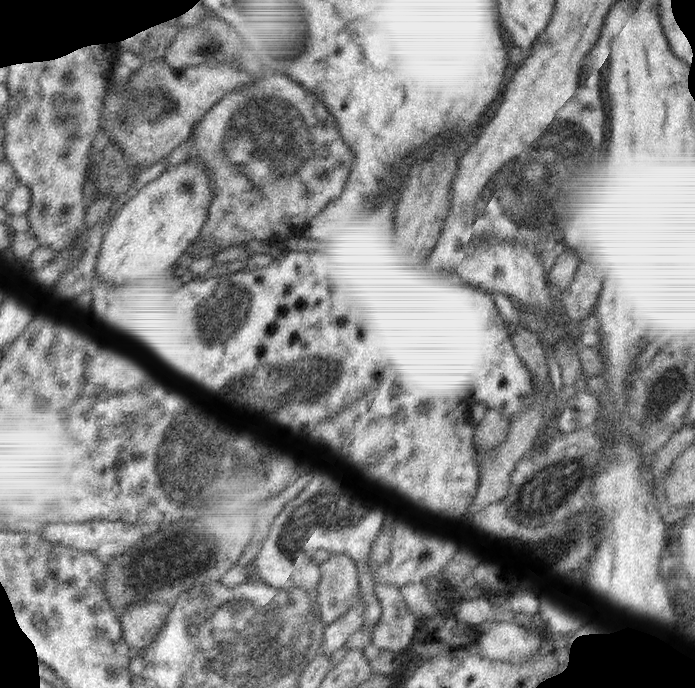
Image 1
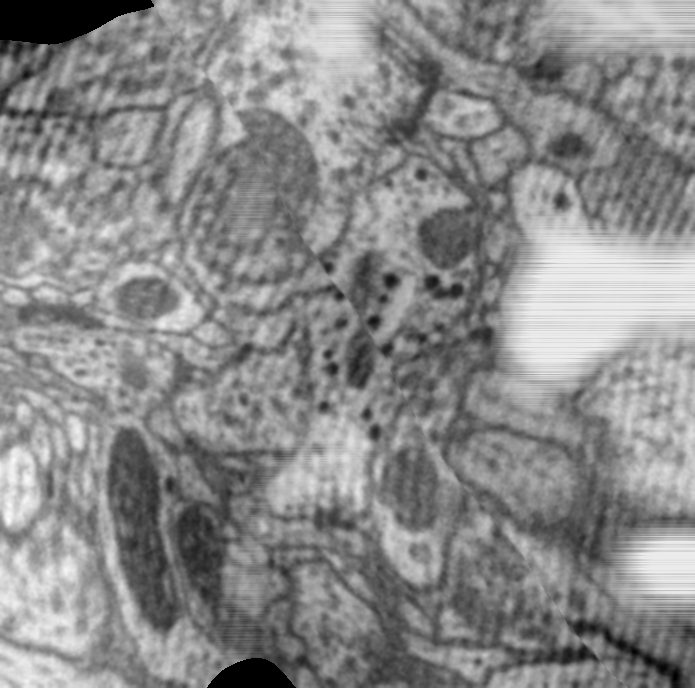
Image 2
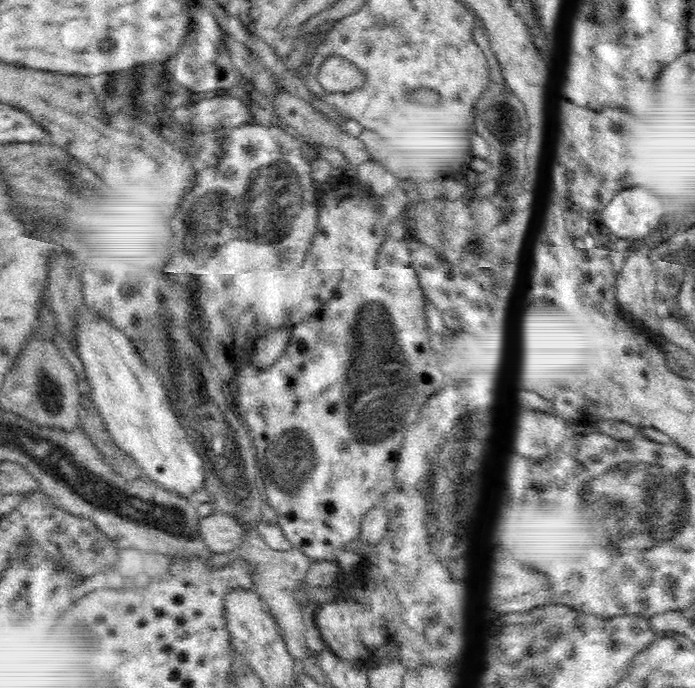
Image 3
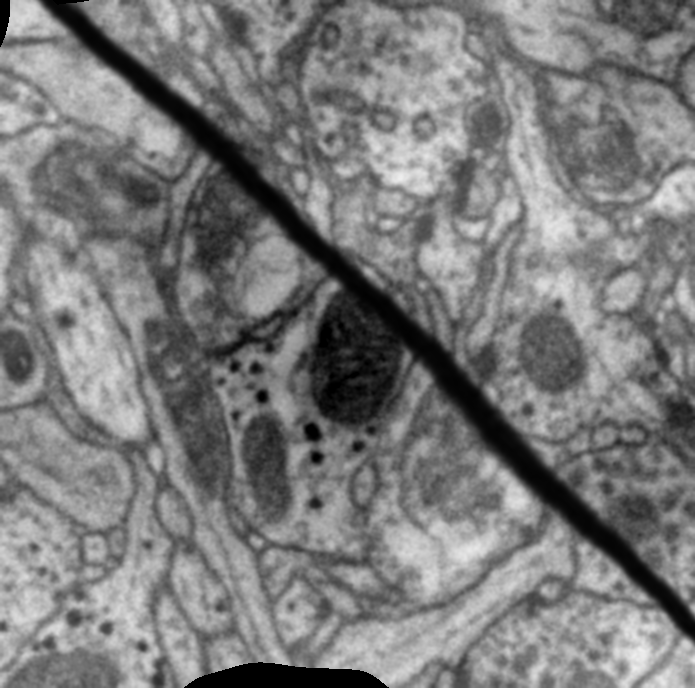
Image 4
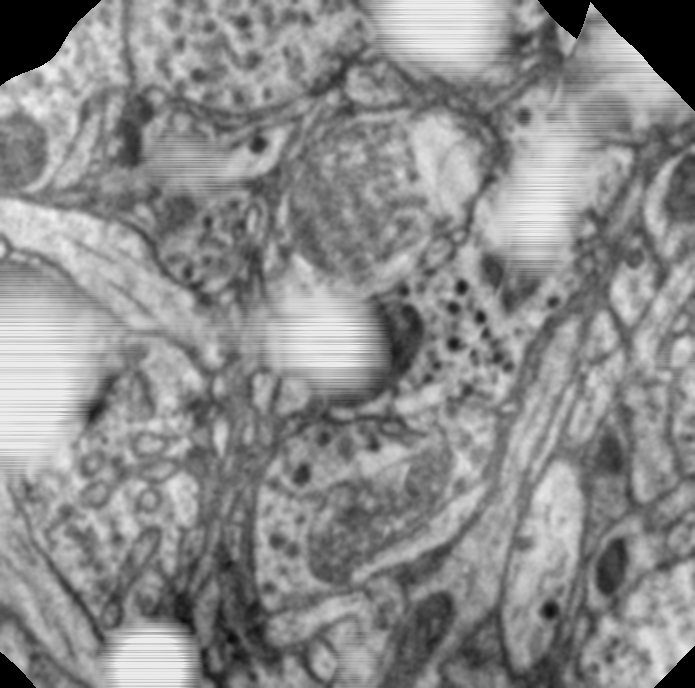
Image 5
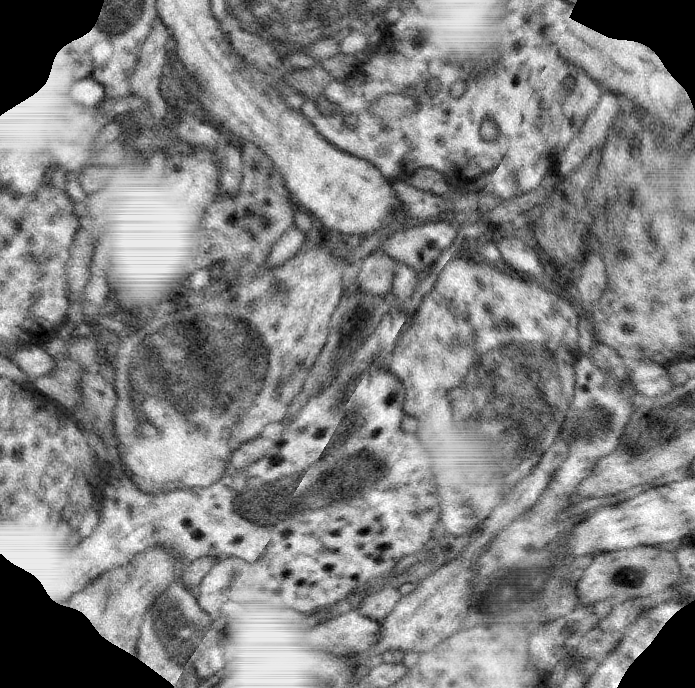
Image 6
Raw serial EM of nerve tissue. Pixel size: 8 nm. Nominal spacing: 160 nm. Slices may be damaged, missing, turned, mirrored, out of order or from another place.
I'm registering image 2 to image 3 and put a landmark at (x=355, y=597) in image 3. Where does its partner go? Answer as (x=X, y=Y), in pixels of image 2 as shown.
(x=378, y=106)

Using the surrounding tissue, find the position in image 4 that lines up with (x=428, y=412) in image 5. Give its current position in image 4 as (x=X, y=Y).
(x=264, y=358)

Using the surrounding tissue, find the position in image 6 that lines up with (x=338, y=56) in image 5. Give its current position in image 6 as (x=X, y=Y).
(x=38, y=348)

